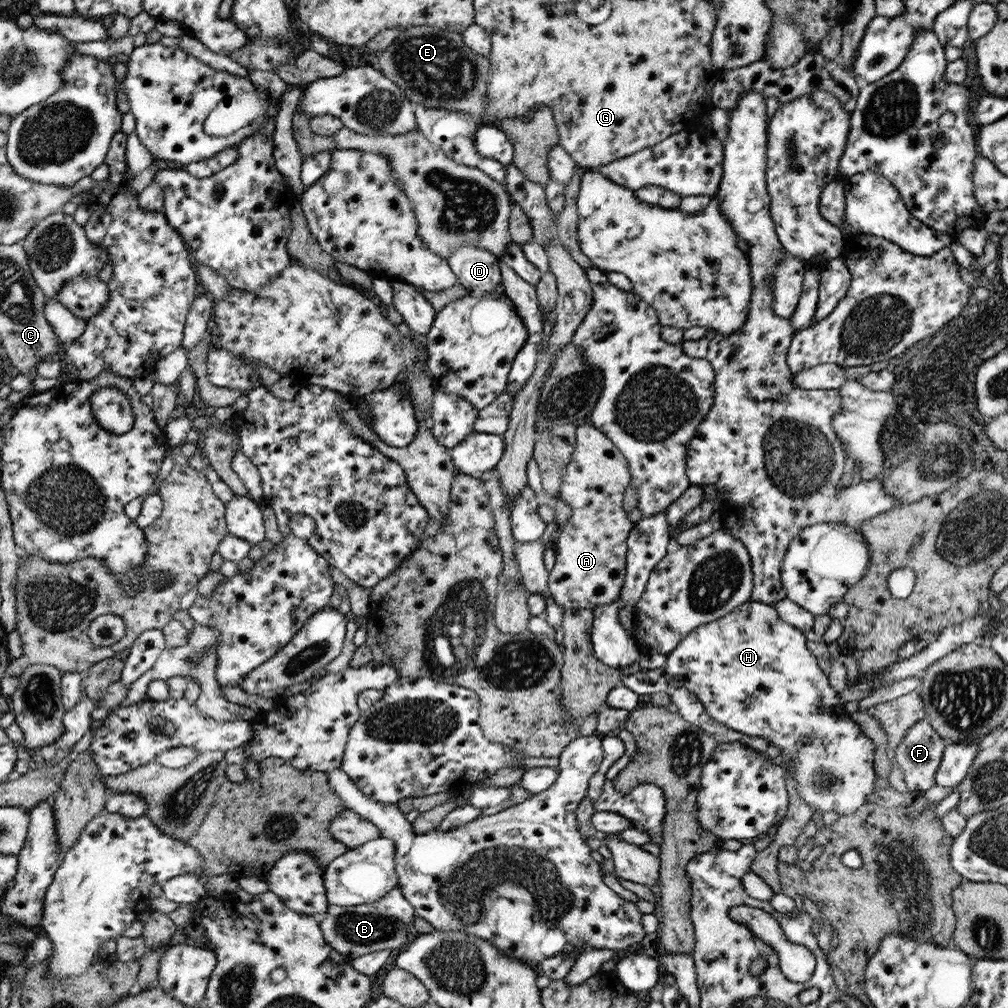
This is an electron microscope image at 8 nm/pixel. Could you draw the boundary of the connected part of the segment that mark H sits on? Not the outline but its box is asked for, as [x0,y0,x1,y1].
[664,601,877,815]

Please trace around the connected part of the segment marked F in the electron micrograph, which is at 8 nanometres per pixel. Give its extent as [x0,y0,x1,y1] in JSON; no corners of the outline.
[894,718,946,792]

